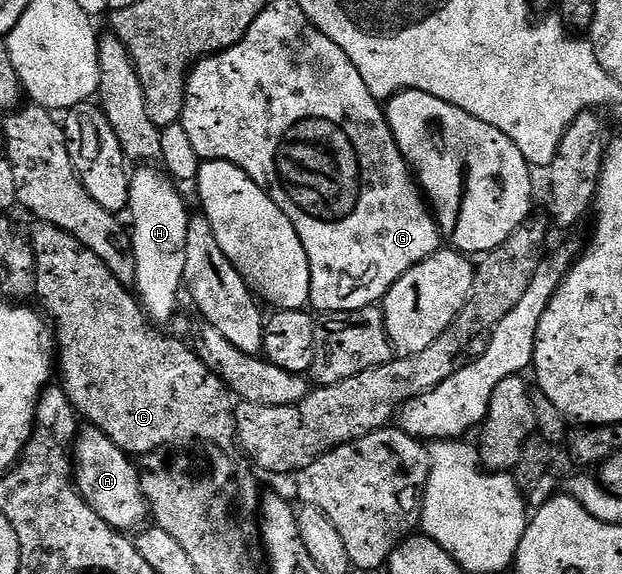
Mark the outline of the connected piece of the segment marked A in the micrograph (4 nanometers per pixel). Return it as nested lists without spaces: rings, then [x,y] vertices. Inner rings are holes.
[[[87,426],[75,438],[73,449],[75,487],[83,495],[84,502],[110,528],[124,534],[131,534],[142,529],[149,520],[149,509],[143,493],[141,472],[131,463],[133,463],[132,457],[128,453],[122,452],[101,430]]]

